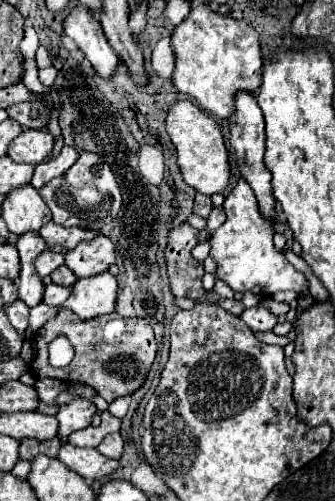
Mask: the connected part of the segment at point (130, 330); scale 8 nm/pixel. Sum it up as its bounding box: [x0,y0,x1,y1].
[29,308,157,402]

